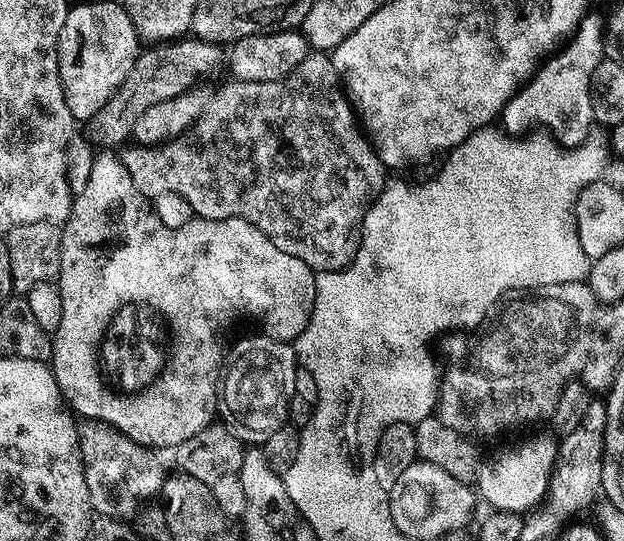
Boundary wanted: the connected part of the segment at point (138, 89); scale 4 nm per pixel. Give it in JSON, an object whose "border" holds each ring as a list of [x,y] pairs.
{"border":[[[185,37],[174,39],[171,43],[158,43],[141,52],[132,65],[132,73],[124,77],[120,89],[104,101],[100,113],[96,113],[84,123],[84,134],[95,148],[118,149],[133,136],[136,121],[140,121],[148,109],[169,99],[185,95],[197,88],[201,79],[206,79],[218,66],[223,66],[224,51],[219,44],[205,43],[202,39]]]}

